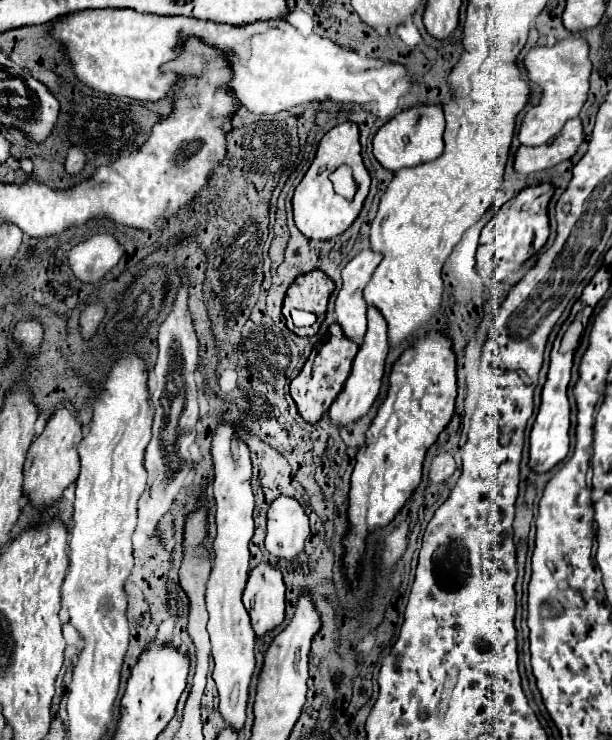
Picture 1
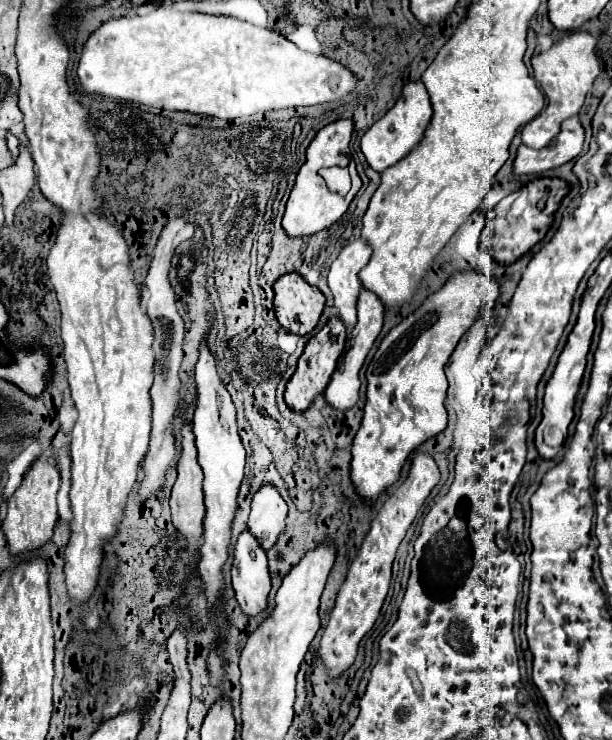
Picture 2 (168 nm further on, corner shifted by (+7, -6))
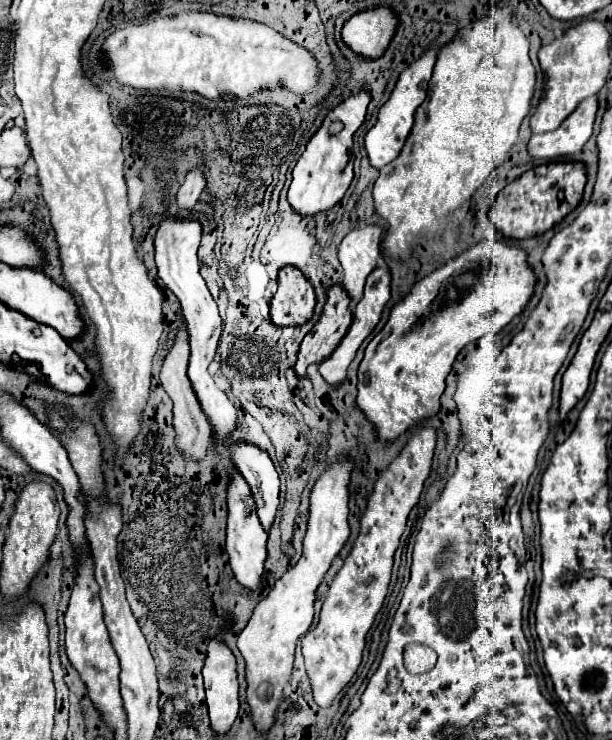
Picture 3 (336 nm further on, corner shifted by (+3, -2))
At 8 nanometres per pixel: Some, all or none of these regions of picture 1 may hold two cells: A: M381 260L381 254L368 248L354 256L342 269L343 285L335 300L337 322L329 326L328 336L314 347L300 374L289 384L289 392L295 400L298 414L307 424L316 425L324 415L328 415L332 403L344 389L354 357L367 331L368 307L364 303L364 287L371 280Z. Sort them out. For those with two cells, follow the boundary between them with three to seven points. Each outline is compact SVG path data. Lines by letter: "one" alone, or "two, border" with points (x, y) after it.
A: two, border (337, 322), (341, 330), (358, 347)

